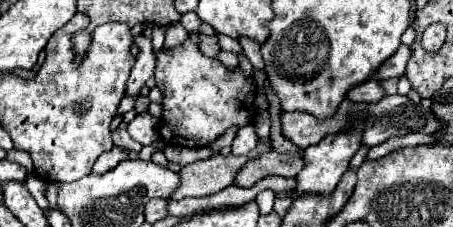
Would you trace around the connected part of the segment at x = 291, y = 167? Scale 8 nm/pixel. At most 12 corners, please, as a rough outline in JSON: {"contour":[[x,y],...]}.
{"contour":[[275,150],[245,164],[235,184],[251,188],[269,174],[295,178],[301,154]]}

